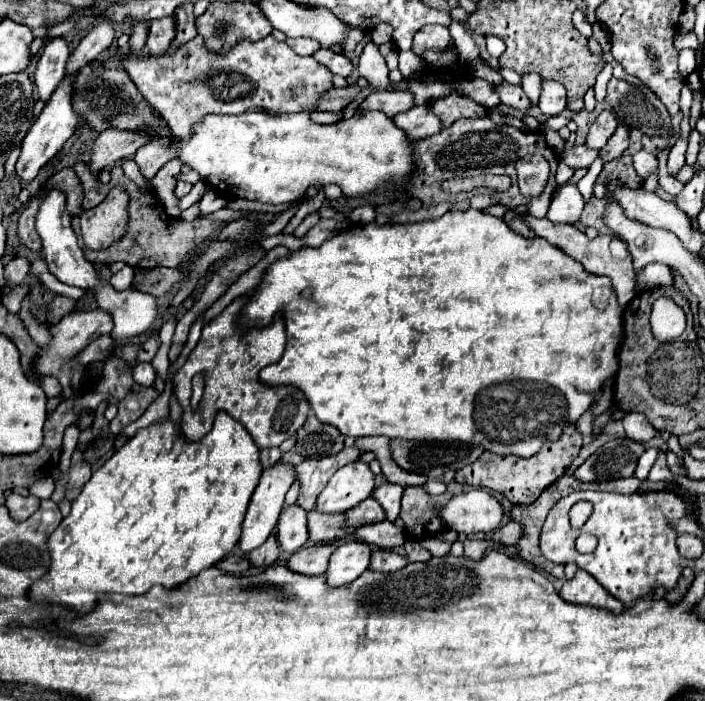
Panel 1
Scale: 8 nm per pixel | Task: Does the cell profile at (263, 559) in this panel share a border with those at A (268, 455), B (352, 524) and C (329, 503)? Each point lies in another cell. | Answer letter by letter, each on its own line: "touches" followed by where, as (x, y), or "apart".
A: apart
B: apart
C: apart

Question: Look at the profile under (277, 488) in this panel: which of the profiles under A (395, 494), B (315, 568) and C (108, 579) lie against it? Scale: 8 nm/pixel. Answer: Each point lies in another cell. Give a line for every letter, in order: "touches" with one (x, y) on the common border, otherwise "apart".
A: apart
B: apart
C: touches (248, 505)

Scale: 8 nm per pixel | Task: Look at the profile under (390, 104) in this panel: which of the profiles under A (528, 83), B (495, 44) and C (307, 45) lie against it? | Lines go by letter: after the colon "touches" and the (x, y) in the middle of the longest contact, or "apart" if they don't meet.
A: apart
B: apart
C: apart

